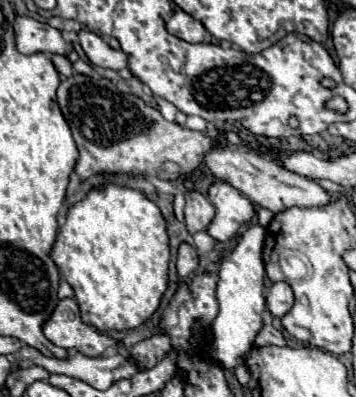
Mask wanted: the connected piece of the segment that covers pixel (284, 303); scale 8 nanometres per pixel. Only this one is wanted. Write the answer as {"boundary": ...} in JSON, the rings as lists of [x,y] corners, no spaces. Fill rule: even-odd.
{"boundary":[[[275,282],[267,294],[267,308],[273,316],[283,318],[293,306],[293,290],[287,282]]]}

